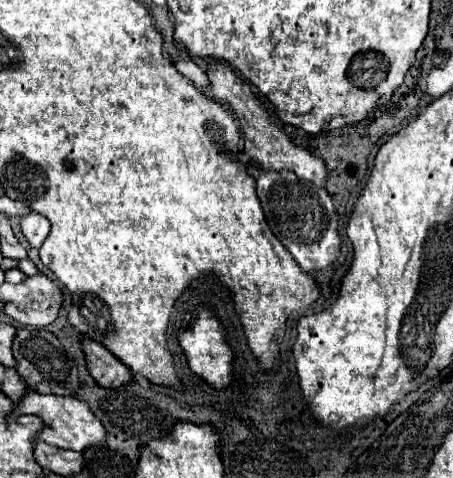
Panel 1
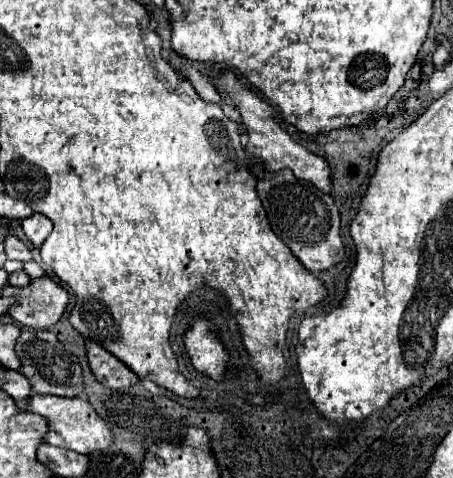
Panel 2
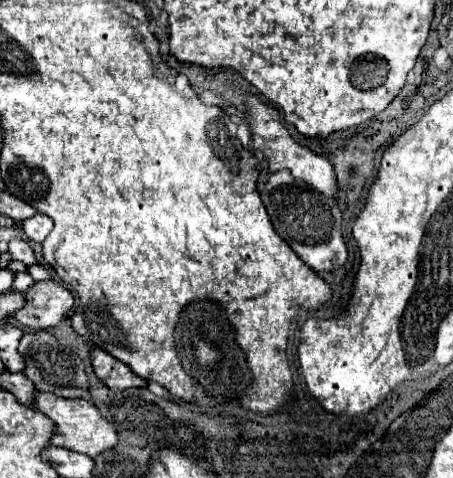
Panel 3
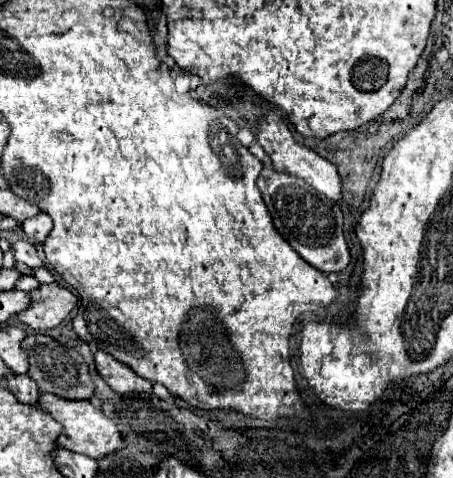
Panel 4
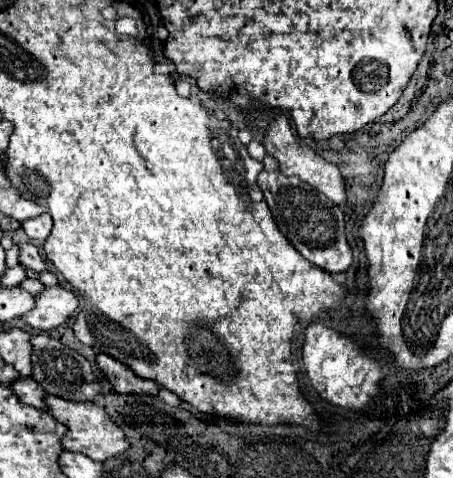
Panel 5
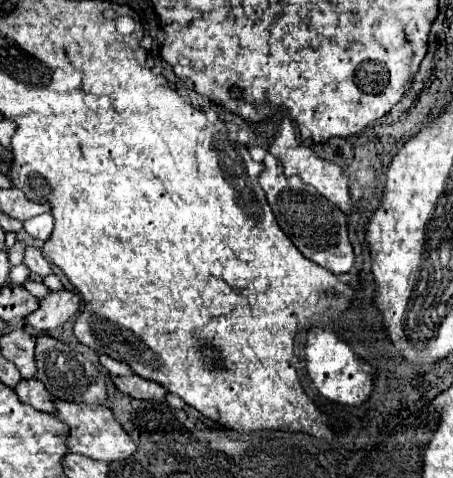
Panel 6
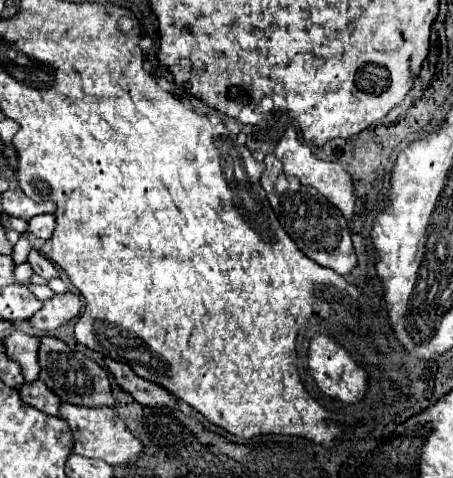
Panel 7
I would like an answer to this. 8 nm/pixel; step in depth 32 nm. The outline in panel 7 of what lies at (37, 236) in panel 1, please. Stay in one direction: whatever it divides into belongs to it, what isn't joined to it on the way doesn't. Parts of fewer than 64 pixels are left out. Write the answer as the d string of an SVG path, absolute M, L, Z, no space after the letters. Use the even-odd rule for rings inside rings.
M40 214L28 220L28 234L42 240L50 240L52 232L54 232L54 214Z

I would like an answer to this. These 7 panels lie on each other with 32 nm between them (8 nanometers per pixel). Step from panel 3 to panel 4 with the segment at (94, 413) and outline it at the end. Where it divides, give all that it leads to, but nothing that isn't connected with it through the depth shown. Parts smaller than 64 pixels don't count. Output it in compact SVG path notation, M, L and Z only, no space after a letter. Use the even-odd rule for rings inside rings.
M40 394L38 406L64 428L64 434L60 434L56 438L56 444L66 448L66 450L80 452L80 454L86 454L90 458L102 458L102 456L124 446L120 432L116 430L112 420L106 418L102 414L102 410L98 406L94 406L94 402L90 402L90 400L64 400L64 398L58 398L54 394Z

